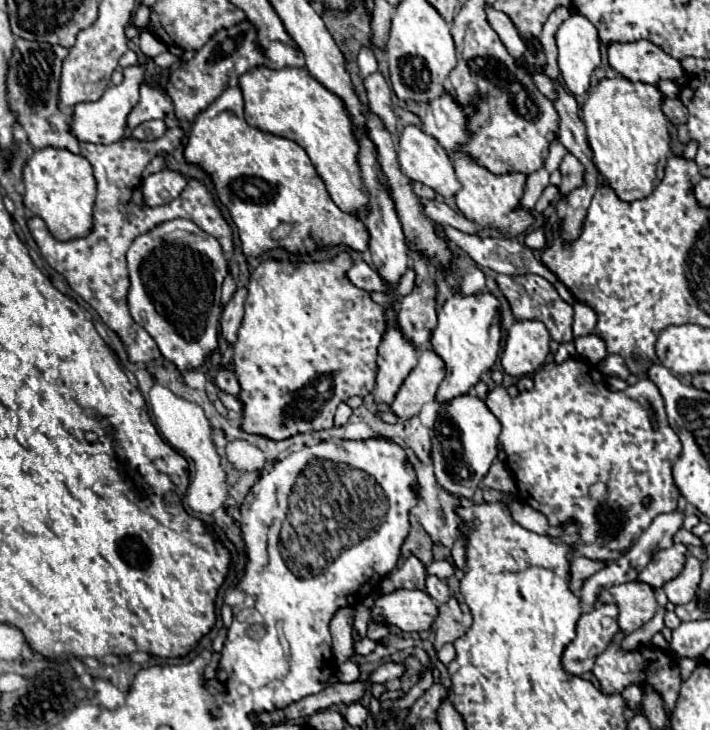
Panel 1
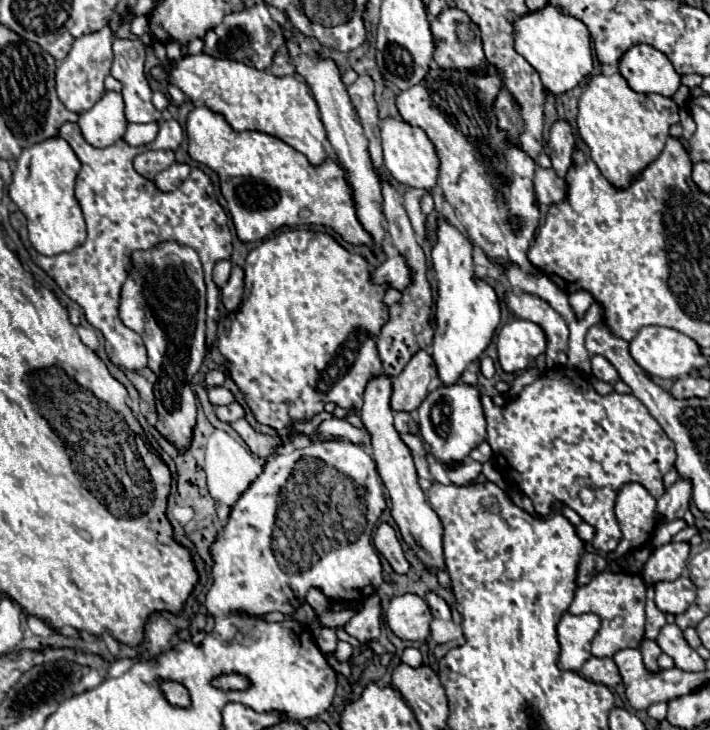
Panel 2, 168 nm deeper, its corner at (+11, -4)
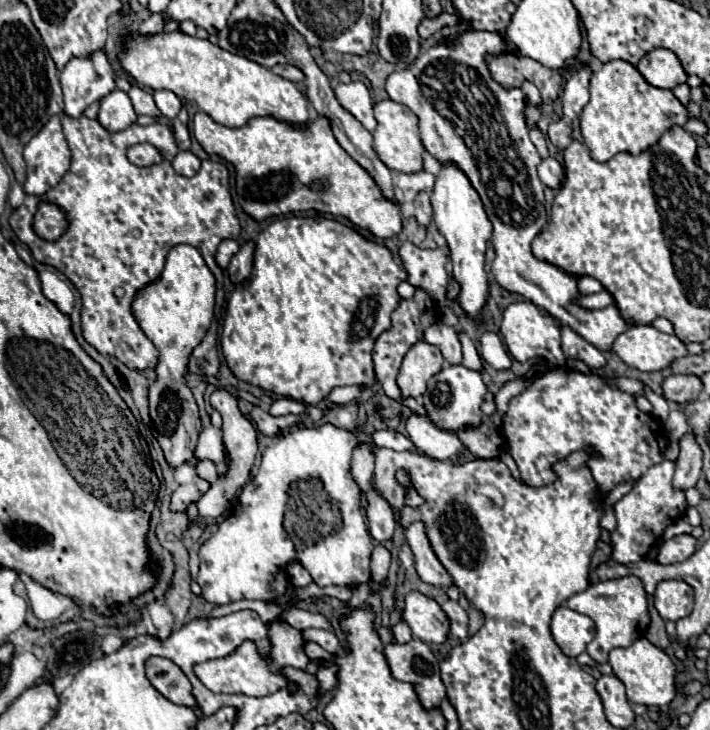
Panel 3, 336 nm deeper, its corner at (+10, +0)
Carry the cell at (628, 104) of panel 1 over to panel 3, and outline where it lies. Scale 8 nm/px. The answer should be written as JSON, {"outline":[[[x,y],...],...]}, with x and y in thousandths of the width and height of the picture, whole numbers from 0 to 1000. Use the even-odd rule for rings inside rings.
{"outline":[[[861,82],[835,99],[832,134],[815,159],[821,197],[827,197],[832,214],[844,222],[852,222],[863,216],[863,211],[880,205],[903,211],[920,200],[937,178],[956,167],[970,167],[970,151],[948,132],[945,123],[917,118],[903,99],[880,82]]]}

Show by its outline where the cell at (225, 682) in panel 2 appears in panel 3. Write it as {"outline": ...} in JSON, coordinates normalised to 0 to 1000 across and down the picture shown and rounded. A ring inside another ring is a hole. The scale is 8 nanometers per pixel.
{"outline":[[[387,849],[376,852],[376,871],[382,882],[382,893],[376,899],[368,899],[359,879],[345,877],[339,885],[334,885],[323,899],[292,904],[272,912],[275,926],[297,945],[297,948],[317,948],[317,951],[345,951],[345,953],[376,953],[390,945],[396,945],[404,934],[401,923],[396,921],[401,912],[427,918],[435,910],[435,901],[427,890],[427,871],[421,863],[407,858],[404,852]]]}

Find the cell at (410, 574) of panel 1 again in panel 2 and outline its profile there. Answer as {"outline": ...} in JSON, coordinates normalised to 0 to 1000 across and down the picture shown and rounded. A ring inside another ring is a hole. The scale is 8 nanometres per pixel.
{"outline":[[[546,718],[532,721],[532,726],[527,732],[527,748],[549,770],[549,775],[555,778],[558,786],[575,786],[577,773],[569,764],[569,756],[566,756],[566,748],[558,737],[558,729]]]}

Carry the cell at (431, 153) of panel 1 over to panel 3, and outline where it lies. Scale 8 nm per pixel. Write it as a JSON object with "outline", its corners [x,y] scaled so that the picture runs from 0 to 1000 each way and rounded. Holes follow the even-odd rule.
{"outline":[[[537,137],[528,140],[528,162],[531,175],[525,181],[525,203],[534,211],[537,222],[562,236],[587,236],[596,230],[596,197],[587,175],[587,159],[568,142],[559,142],[554,137]]]}

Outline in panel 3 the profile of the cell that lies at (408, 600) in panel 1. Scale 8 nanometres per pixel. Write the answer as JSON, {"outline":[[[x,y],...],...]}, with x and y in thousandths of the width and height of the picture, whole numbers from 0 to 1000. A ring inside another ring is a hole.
{"outline":[[[579,811],[570,819],[568,849],[576,855],[585,874],[601,882],[624,882],[632,868],[632,847],[621,830],[596,816],[593,811]]]}

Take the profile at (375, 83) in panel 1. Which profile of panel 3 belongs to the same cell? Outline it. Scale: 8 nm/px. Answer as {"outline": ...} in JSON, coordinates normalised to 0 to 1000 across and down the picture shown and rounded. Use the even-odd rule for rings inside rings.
{"outline":[[[492,112],[492,115],[475,115],[472,132],[477,142],[492,151],[520,181],[528,178],[531,164],[525,159],[525,137],[511,112]]]}

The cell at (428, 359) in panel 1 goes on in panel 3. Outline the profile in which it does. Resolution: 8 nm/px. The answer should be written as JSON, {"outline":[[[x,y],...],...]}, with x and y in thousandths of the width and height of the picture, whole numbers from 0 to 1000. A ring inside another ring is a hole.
{"outline":[[[599,466],[582,471],[570,485],[559,515],[559,526],[565,532],[568,545],[593,542],[601,532],[601,521],[615,512],[615,507],[621,507],[624,493],[627,490],[615,474]]]}

